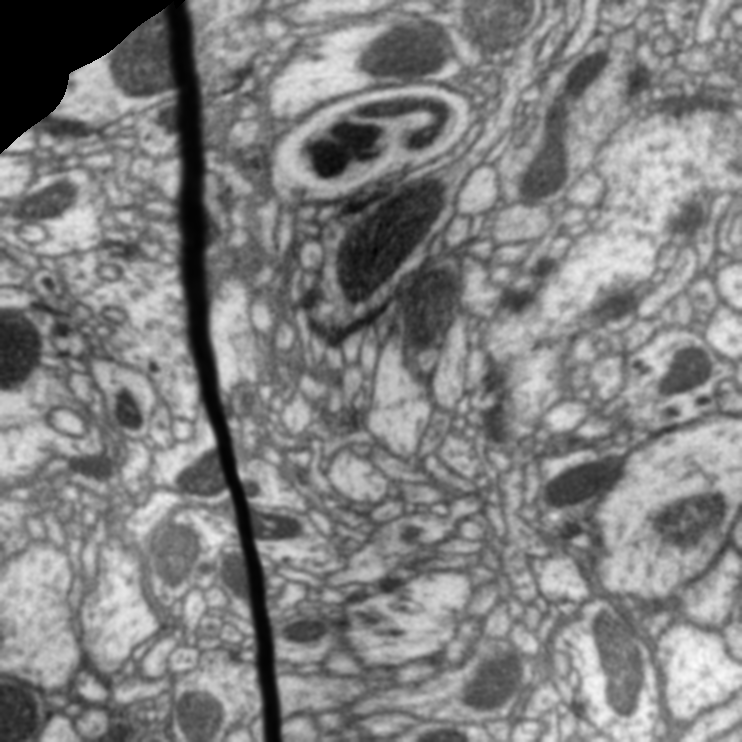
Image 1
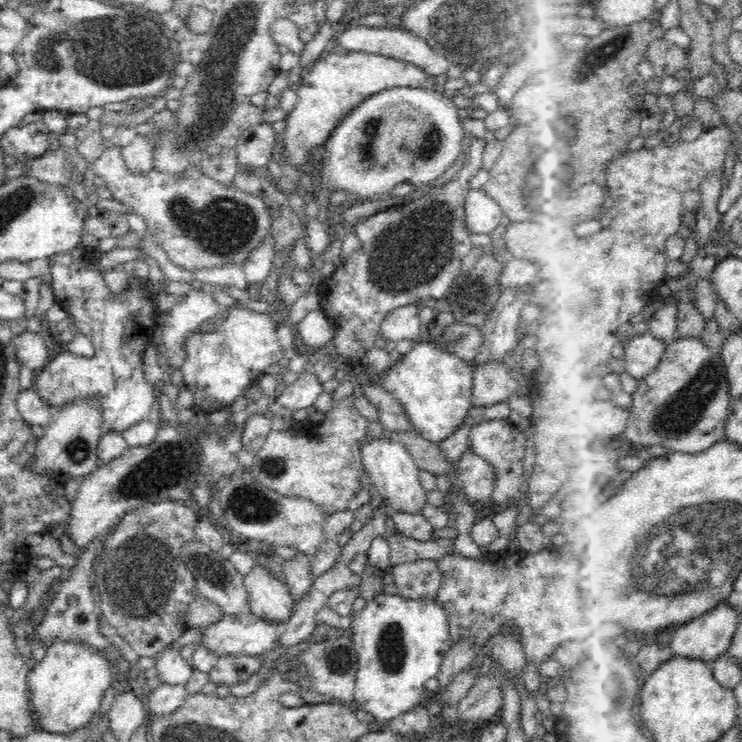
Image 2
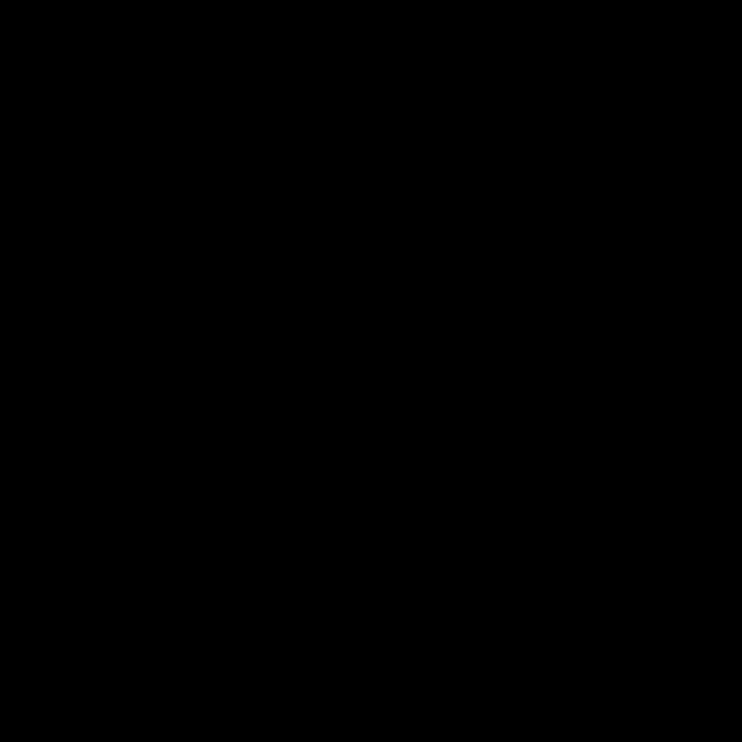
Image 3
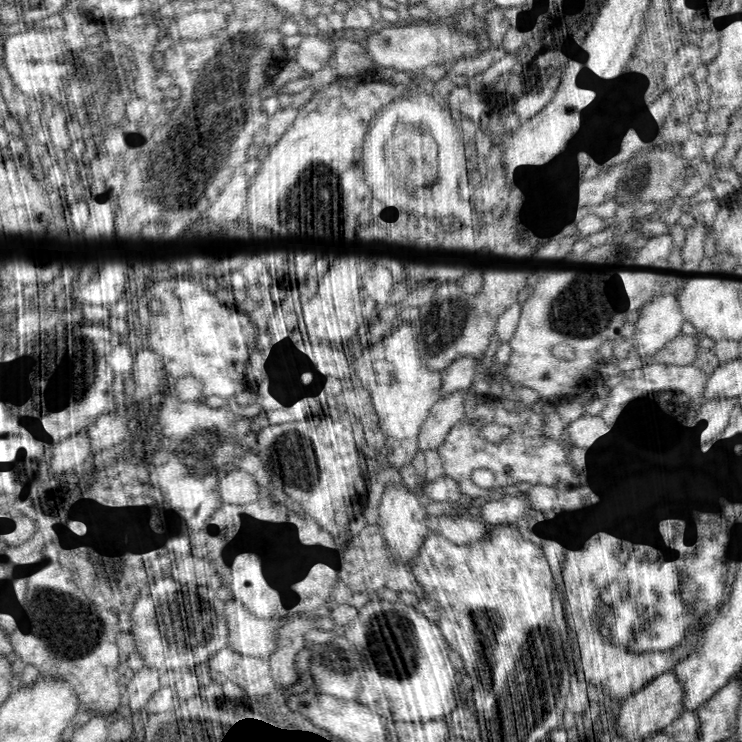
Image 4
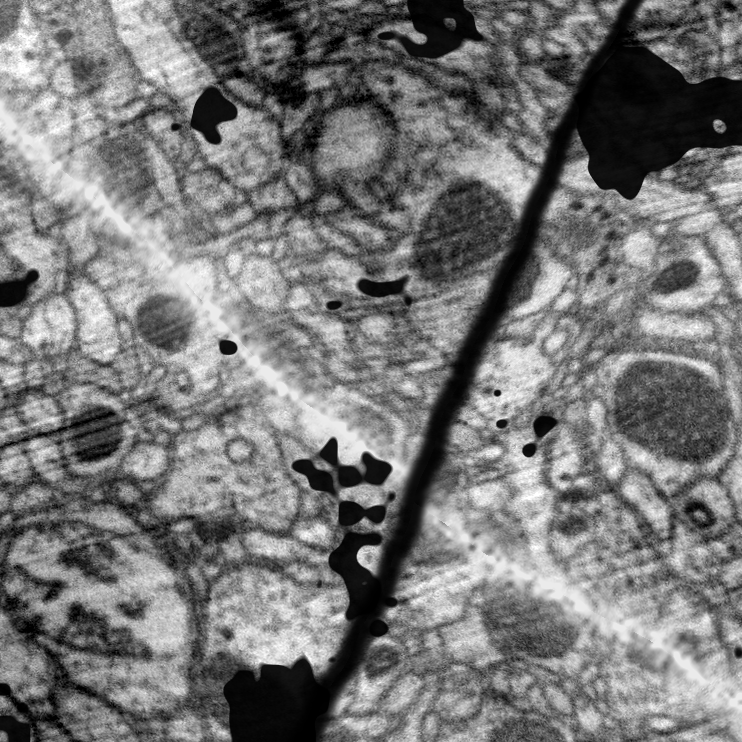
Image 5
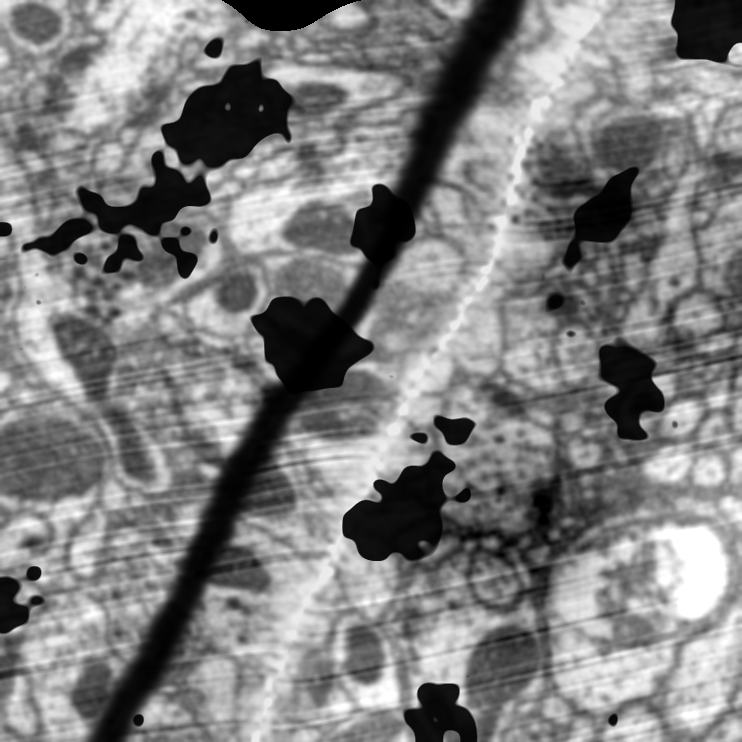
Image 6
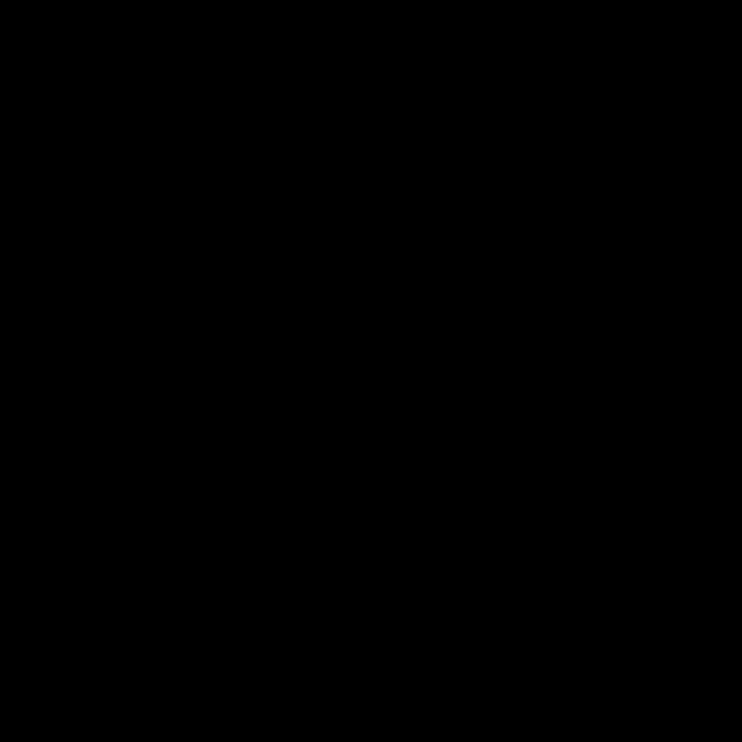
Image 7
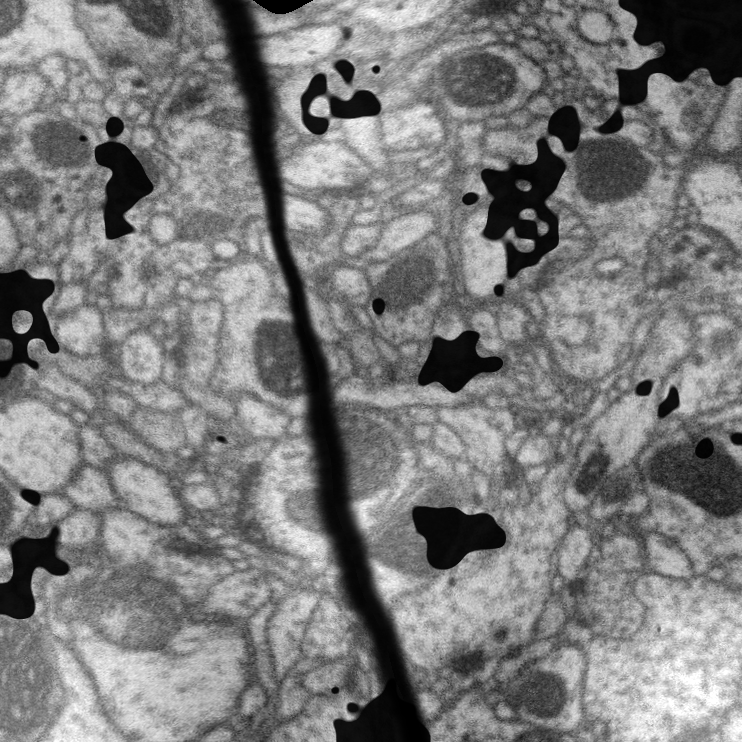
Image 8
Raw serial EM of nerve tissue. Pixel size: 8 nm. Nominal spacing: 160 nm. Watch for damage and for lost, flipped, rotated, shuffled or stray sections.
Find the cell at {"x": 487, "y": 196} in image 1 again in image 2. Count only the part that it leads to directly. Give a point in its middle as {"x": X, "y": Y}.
{"x": 483, "y": 215}

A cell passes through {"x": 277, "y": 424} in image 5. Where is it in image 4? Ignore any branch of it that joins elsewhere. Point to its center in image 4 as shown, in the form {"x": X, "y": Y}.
{"x": 457, "y": 376}

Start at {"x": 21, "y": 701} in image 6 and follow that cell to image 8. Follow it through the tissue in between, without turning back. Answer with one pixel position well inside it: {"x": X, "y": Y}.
{"x": 740, "y": 727}

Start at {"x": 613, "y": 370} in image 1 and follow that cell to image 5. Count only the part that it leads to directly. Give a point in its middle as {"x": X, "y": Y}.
{"x": 97, "y": 334}

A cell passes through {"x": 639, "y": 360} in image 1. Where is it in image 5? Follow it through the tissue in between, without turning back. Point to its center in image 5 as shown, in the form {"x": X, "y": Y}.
{"x": 94, "y": 437}

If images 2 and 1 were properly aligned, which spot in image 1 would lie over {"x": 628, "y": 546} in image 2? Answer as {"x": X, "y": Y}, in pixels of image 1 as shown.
{"x": 614, "y": 541}

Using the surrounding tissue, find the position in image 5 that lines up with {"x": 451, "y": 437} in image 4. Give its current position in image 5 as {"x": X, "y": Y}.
{"x": 275, "y": 453}

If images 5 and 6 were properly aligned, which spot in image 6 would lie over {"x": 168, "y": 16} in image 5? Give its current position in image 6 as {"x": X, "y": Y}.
{"x": 557, "y": 13}

